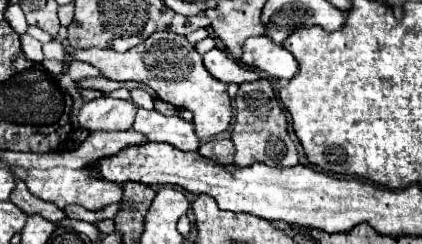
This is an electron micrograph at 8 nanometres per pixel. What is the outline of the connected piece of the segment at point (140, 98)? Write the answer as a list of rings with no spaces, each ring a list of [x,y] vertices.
[[[141,88],[131,90],[131,98],[133,98],[133,102],[135,102],[139,108],[147,108],[147,110],[153,108],[153,98],[151,98],[145,90],[141,90]]]

